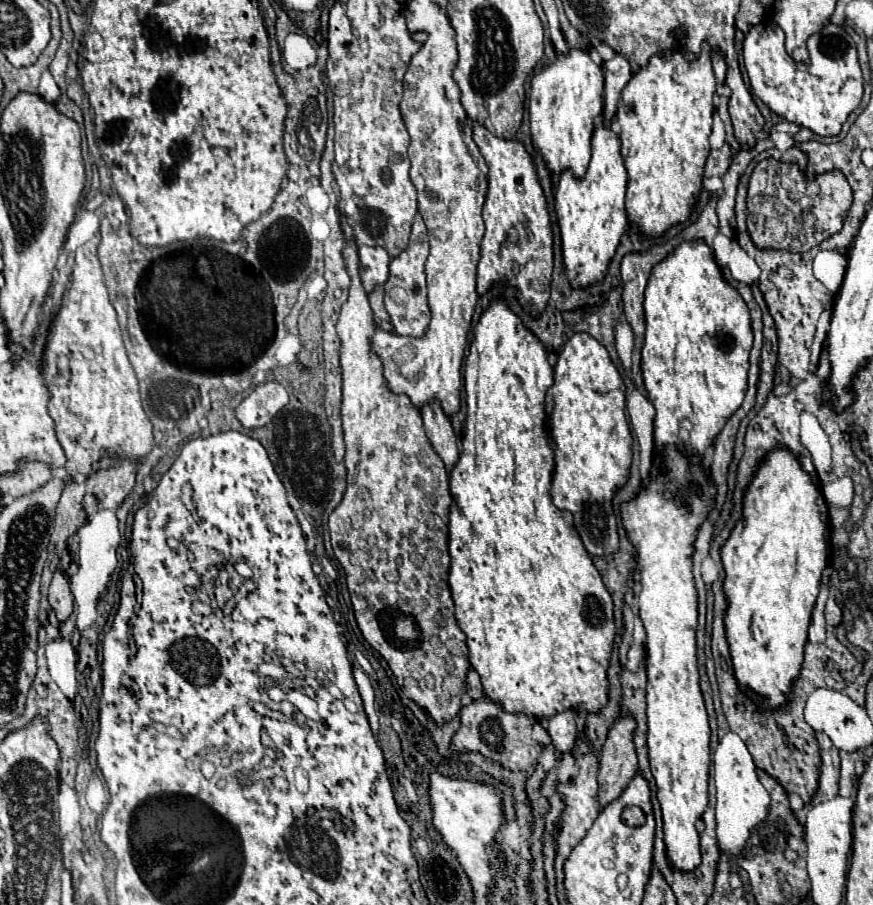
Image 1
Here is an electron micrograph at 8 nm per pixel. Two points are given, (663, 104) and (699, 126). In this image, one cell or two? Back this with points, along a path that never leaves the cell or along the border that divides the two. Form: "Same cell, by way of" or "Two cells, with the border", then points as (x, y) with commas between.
Same cell, by way of (685, 107)

